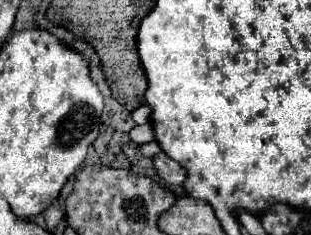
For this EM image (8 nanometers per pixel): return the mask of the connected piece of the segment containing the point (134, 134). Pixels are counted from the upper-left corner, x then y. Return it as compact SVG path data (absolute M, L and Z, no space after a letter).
M150 123L145 125L136 125L129 135L135 144L149 143L155 141L155 134L153 136L153 127Z

